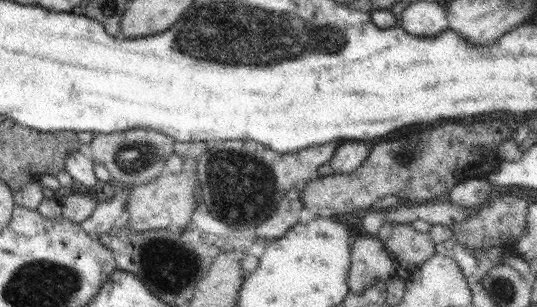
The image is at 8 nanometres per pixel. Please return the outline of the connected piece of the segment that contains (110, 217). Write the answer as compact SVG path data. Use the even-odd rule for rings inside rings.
M103 193L97 206L91 212L91 215L79 223L80 228L88 236L103 236L108 233L114 224L114 220L124 212L126 202L121 202L117 197L111 194Z

